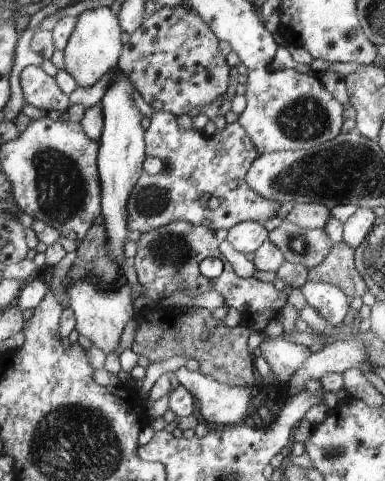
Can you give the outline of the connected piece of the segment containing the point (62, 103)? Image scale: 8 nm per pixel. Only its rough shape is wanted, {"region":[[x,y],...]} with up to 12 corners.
{"region":[[36,65],[22,70],[26,102],[63,113],[69,95]]}

